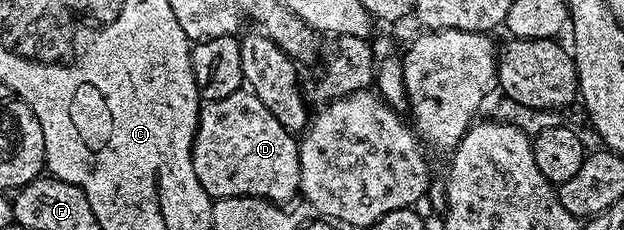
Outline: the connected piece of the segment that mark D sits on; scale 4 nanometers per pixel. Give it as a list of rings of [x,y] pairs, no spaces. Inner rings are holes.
[[[249,90],[234,92],[229,94],[229,98],[206,101],[200,107],[199,125],[195,131],[195,141],[191,147],[191,161],[193,162],[193,170],[197,170],[197,178],[201,182],[201,186],[205,186],[207,193],[215,200],[224,200],[230,196],[260,196],[263,200],[271,200],[274,204],[287,206],[290,205],[289,202],[294,196],[298,197],[300,195],[301,162],[299,161],[299,140],[288,132],[285,126],[281,126],[281,122],[277,122],[277,118],[273,118],[273,114],[269,110],[265,110],[265,102],[261,102],[261,98],[257,98],[257,94],[253,94]]]

